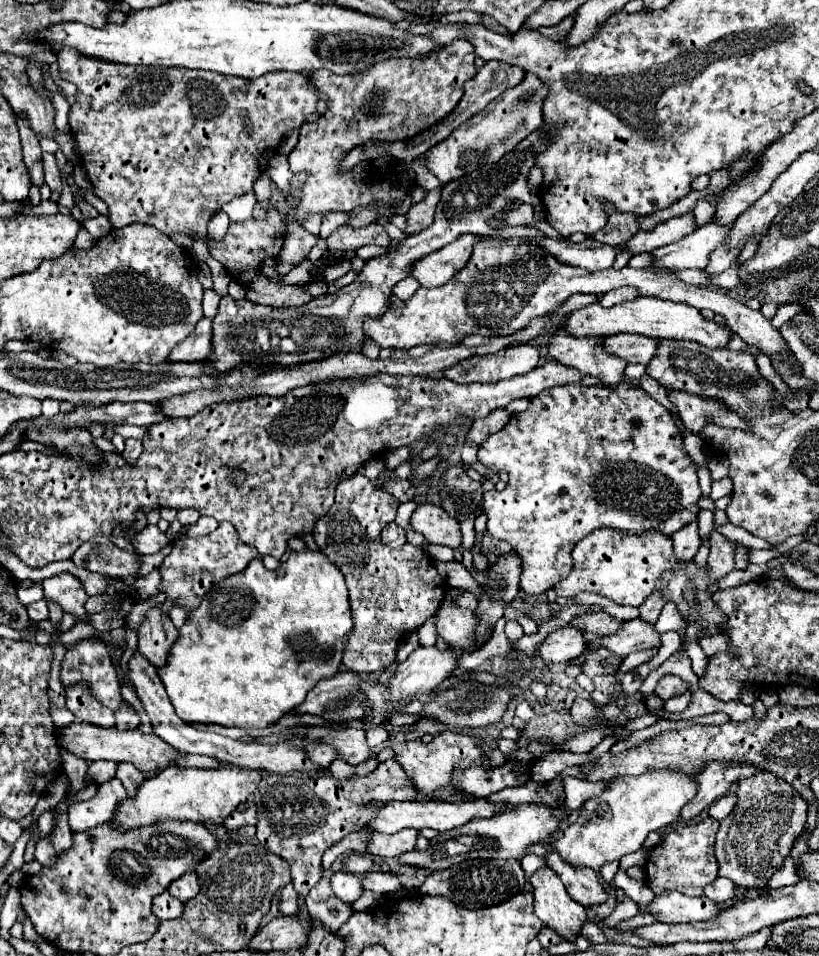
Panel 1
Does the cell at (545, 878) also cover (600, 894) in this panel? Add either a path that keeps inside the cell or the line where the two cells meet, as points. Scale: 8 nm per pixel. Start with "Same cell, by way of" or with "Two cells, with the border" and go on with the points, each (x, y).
Two cells, with the border (547, 866), (551, 867), (558, 874), (562, 883), (566, 886), (568, 895), (577, 904), (587, 909)

